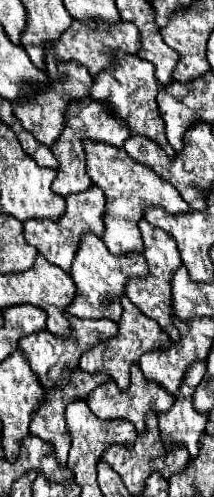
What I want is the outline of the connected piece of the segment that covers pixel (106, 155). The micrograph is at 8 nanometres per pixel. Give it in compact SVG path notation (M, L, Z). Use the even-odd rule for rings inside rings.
M83 139L83 149L87 157L87 175L95 185L99 185L105 191L105 233L103 233L103 243L113 255L125 255L125 253L141 253L143 251L143 241L139 233L139 219L143 217L143 211L147 207L165 207L169 213L187 213L191 211L189 205L181 199L177 189L163 181L153 169L147 165L141 165L133 161L123 147L113 147L113 145L103 145L99 141Z

